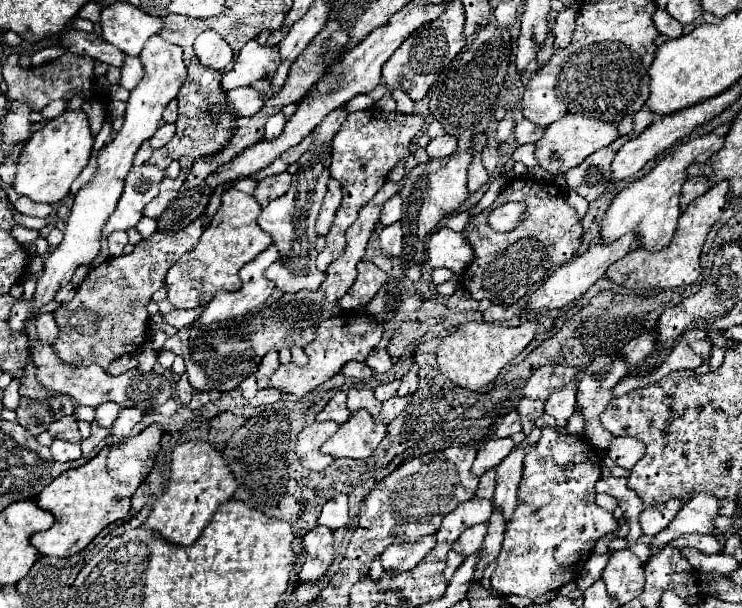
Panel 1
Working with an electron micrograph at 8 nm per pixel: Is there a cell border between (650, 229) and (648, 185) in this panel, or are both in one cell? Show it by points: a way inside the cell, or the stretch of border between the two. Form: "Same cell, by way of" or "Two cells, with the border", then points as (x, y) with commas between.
Same cell, by way of (642, 207)

